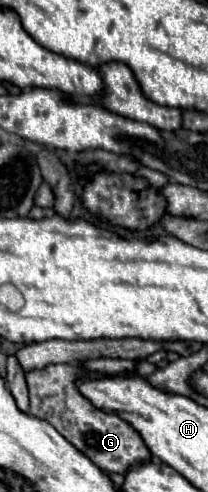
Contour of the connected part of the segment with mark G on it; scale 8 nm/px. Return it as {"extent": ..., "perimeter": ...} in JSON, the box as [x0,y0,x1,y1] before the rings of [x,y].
{"extent":[26,366,152,474],"perimeter":[[[46,366],[46,370],[30,370],[26,374],[30,390],[28,414],[50,422],[70,444],[74,444],[86,458],[90,458],[100,470],[124,474],[138,462],[152,460],[150,450],[142,442],[140,434],[116,414],[106,414],[94,408],[74,386],[74,380],[84,372],[80,366]]]}

